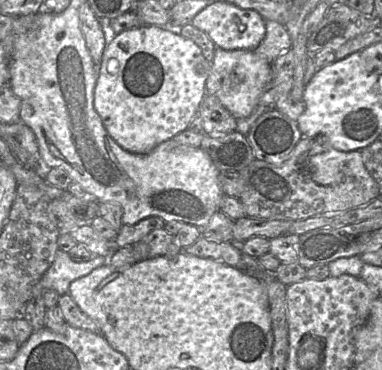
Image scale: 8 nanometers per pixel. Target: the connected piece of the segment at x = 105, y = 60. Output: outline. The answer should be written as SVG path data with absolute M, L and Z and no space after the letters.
M142 25L122 31L115 35L104 50L94 89L94 109L99 114L108 134L121 148L133 154L148 154L160 143L173 139L177 134L187 130L189 123L199 110L205 97L206 81L210 70L211 63L204 57L201 48L191 39L182 36L176 29L170 28L169 26Z

